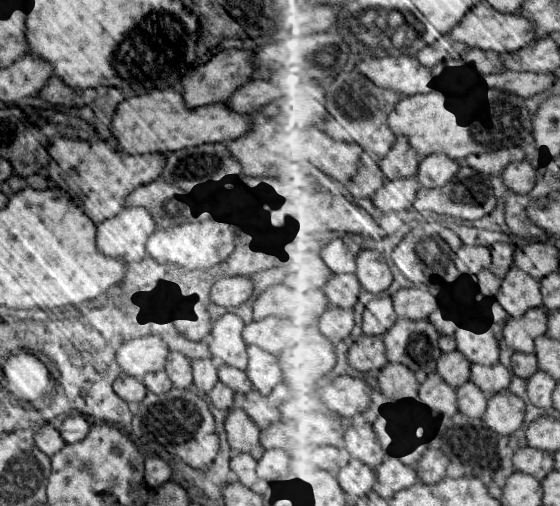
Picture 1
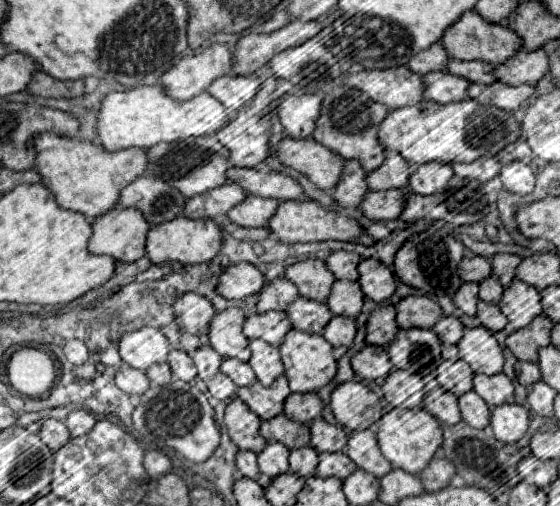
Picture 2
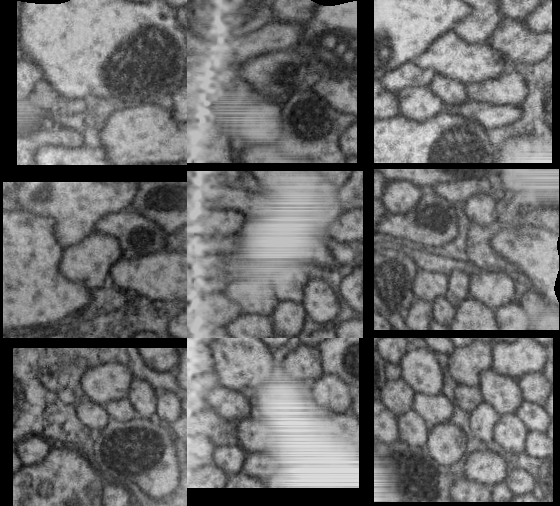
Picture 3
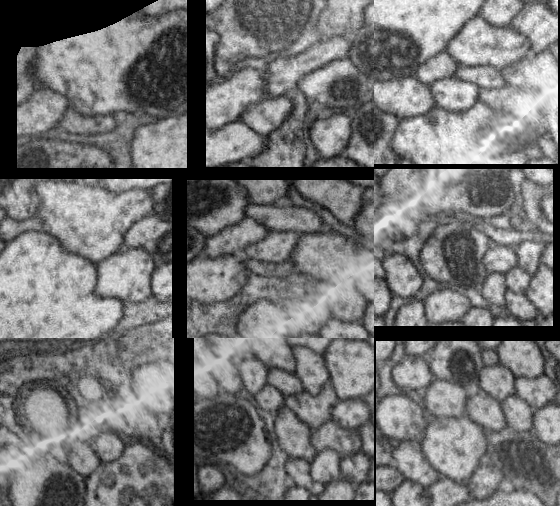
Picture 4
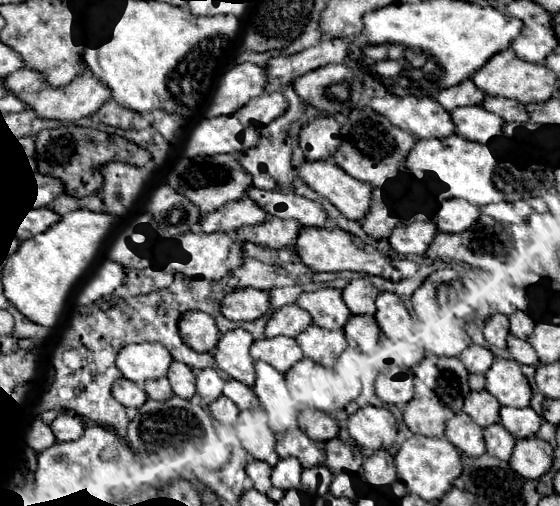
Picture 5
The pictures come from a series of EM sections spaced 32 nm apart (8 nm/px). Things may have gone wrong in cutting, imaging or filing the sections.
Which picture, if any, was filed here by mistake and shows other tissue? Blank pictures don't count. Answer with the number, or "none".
none

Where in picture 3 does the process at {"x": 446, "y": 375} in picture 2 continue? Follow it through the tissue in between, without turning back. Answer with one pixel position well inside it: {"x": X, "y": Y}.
{"x": 398, "y": 396}

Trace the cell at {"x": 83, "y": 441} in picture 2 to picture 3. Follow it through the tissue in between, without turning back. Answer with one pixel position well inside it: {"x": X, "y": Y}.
{"x": 58, "y": 504}

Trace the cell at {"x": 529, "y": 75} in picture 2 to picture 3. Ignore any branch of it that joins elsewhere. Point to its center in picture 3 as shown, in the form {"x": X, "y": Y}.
{"x": 511, "y": 88}

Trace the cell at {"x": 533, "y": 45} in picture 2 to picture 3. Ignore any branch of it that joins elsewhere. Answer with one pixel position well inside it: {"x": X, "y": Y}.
{"x": 518, "y": 46}

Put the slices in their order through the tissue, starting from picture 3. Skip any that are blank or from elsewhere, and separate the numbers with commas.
3, 1, 5, 4, 2

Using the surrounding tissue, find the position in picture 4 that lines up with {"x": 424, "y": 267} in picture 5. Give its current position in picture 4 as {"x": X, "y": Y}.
{"x": 427, "y": 223}

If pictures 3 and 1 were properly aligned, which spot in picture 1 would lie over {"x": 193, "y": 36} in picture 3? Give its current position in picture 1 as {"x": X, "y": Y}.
{"x": 234, "y": 20}

